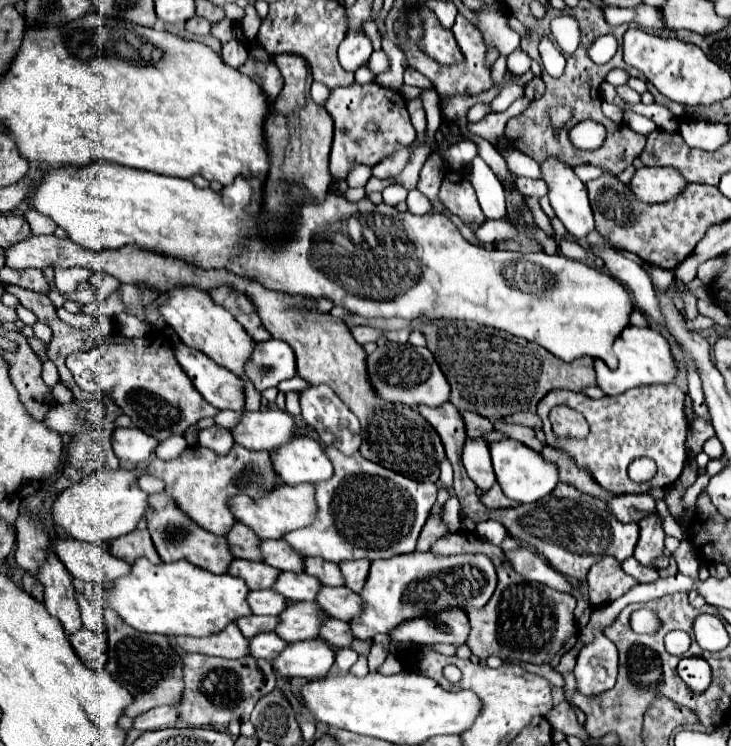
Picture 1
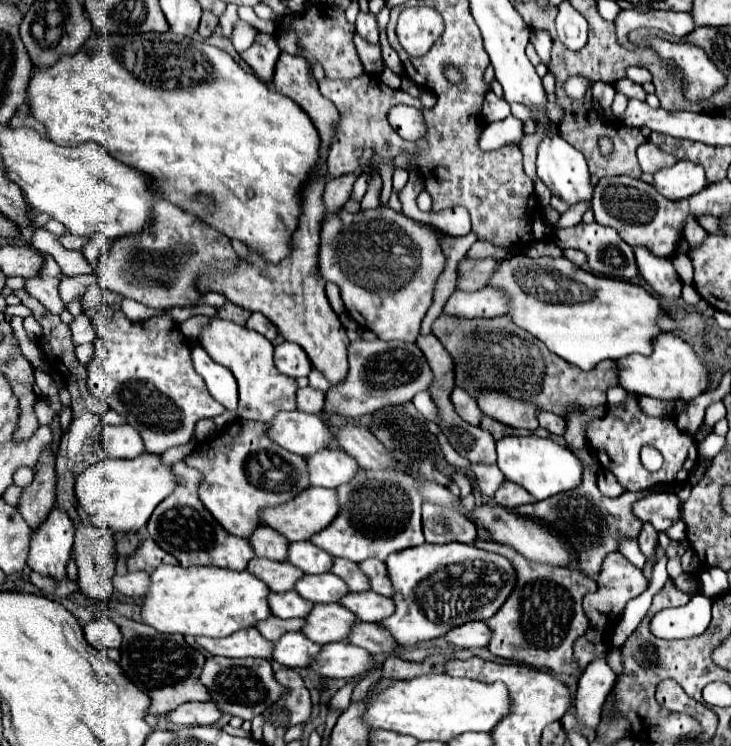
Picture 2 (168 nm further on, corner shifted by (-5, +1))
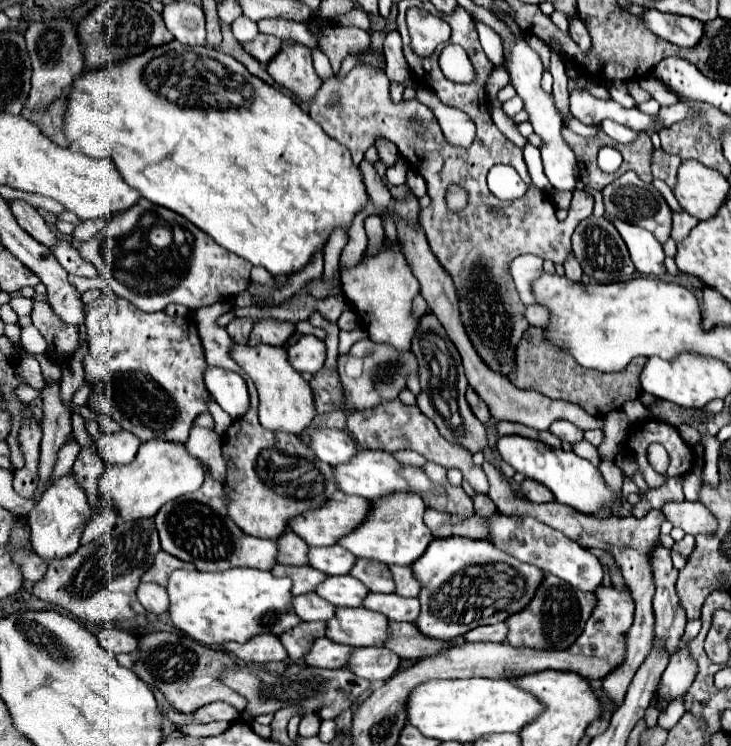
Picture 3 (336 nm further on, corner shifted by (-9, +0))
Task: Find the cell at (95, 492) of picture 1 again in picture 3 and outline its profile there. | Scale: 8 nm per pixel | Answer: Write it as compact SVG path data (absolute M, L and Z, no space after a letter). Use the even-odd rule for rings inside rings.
M145 441L141 443L139 453L131 463L105 465L103 473L99 475L99 495L103 501L109 501L115 507L119 519L137 521L157 515L163 503L197 491L203 483L203 475L203 467L187 453L185 445Z

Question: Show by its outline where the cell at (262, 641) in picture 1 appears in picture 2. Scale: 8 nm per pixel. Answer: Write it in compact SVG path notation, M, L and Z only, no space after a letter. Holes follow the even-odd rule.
M287 632L275 644L273 660L287 668L309 668L313 658L321 652L321 646L311 642L301 632Z

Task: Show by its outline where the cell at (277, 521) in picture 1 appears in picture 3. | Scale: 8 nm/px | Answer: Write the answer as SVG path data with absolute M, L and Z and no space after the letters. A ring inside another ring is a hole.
M335 491L331 495L331 499L327 499L327 503L323 503L321 507L315 507L313 511L305 511L305 515L293 517L289 521L289 529L293 533L297 533L309 547L325 547L325 545L335 545L339 537L347 535L349 531L353 531L367 515L369 511L369 503L365 497L357 497L357 495L345 495L341 491Z

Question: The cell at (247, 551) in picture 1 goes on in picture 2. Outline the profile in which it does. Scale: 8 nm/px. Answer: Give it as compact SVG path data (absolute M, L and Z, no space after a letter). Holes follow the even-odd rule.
M259 526L249 540L257 556L269 558L269 560L287 560L289 540L283 534L277 534L277 530L269 526Z

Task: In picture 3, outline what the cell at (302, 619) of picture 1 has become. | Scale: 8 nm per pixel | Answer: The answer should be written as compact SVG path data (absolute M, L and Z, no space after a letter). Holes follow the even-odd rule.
M337 607L335 615L327 621L325 637L349 647L383 645L389 637L389 619L363 607Z

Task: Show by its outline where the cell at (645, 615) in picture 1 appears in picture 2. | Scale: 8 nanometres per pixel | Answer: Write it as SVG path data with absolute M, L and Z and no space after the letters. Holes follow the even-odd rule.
M697 594L689 604L667 608L653 616L651 632L659 638L691 638L707 630L711 622L711 600Z

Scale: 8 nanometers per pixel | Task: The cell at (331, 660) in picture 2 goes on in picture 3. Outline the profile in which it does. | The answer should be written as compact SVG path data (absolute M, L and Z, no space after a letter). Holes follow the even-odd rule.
M353 647L345 667L349 667L349 671L353 671L357 677L385 681L397 671L399 657L385 647Z

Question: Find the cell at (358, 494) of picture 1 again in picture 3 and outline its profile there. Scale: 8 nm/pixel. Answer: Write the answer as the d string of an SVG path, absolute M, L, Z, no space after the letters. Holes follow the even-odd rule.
M397 491L393 495L377 497L371 503L367 519L355 527L349 535L343 535L337 545L351 551L355 557L373 559L387 565L409 565L423 555L427 545L433 541L431 531L423 523L425 501L415 493Z

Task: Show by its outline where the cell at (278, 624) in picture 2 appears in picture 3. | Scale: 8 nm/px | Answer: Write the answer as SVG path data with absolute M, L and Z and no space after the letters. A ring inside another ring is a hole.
M303 621L291 631L279 635L279 639L291 659L301 659L301 655L309 651L311 643L323 635L325 635L325 621L311 621L311 623Z

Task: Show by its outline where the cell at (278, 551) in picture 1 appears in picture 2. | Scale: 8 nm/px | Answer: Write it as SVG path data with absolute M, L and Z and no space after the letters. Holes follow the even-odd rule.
M291 542L289 562L301 568L305 574L323 574L333 566L333 556L311 542Z

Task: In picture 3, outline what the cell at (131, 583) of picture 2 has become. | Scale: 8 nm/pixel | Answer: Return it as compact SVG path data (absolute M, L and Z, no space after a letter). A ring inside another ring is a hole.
M141 583L137 587L137 599L141 601L141 605L155 613L155 615L161 615L167 611L169 607L169 597L167 597L167 591L157 585L157 583Z

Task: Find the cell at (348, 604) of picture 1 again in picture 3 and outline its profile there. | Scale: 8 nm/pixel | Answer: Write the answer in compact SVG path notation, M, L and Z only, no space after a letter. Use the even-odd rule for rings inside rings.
M369 593L363 601L365 609L387 615L389 621L409 621L413 623L419 615L419 599L405 599L399 595L385 593Z

